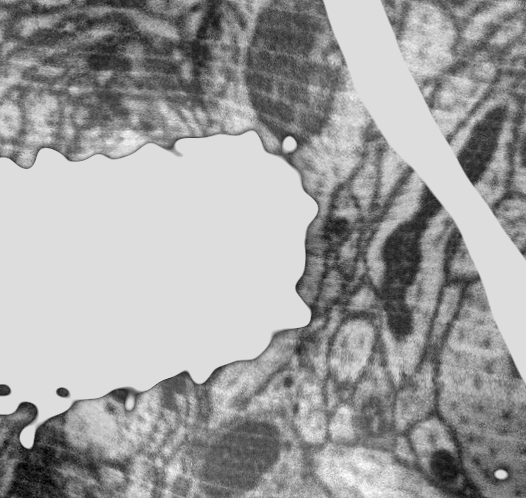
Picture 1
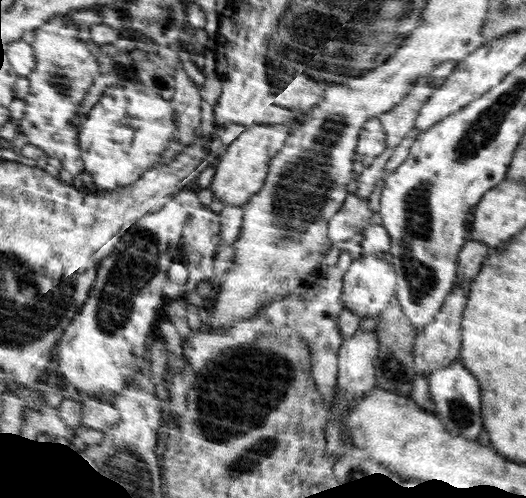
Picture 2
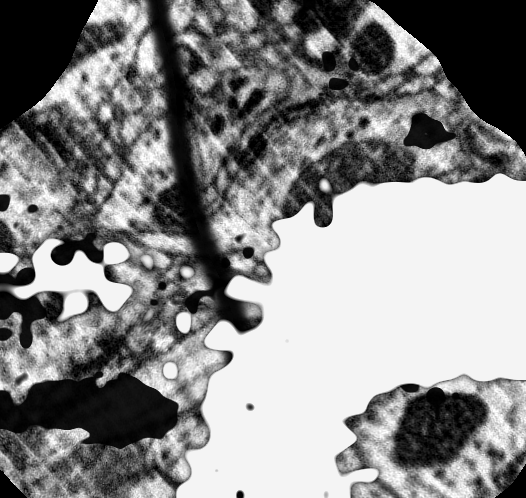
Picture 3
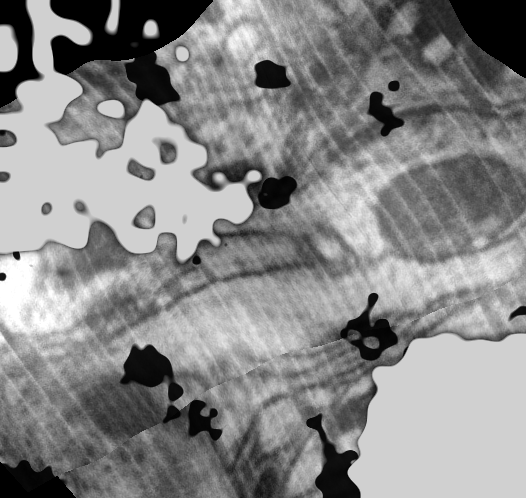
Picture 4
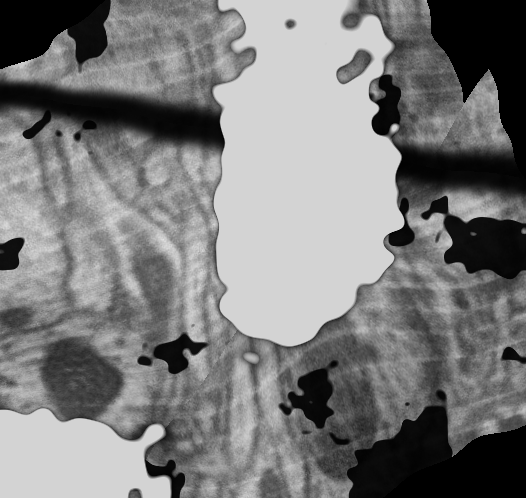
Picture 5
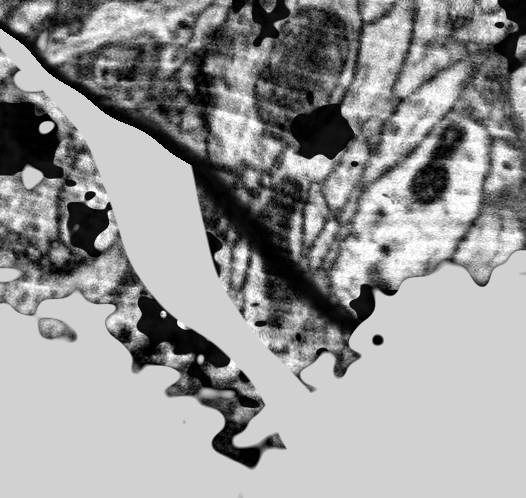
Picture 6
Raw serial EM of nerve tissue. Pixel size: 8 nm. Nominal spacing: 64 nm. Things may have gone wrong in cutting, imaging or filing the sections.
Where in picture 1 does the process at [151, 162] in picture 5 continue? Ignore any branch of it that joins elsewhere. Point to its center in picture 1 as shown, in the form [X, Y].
[364, 299]

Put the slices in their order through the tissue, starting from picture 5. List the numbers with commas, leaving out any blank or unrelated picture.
5, 3, 4, 1, 2, 6

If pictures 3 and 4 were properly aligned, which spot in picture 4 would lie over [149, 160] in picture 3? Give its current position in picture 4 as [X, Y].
[211, 136]

